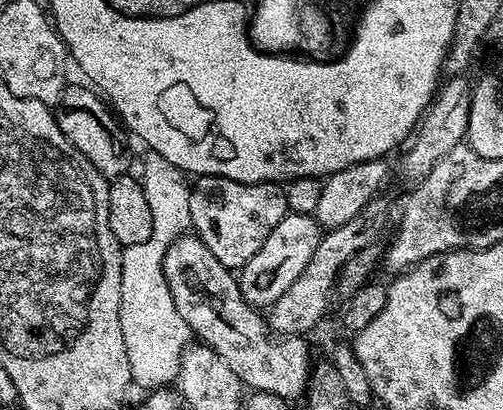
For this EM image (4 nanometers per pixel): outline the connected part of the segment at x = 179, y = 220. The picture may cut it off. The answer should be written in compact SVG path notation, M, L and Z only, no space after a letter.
M147 151L142 160L142 189L144 198L148 198L148 206L152 206L152 234L148 242L136 242L136 246L122 248L122 277L120 278L120 331L124 334L124 350L128 350L128 366L130 378L135 385L145 390L162 390L173 385L178 378L178 366L182 351L191 343L190 327L180 318L180 310L176 310L176 302L172 300L172 290L168 290L168 282L164 278L162 263L168 246L184 230L191 227L190 223L190 190L187 173L182 172L168 158Z

